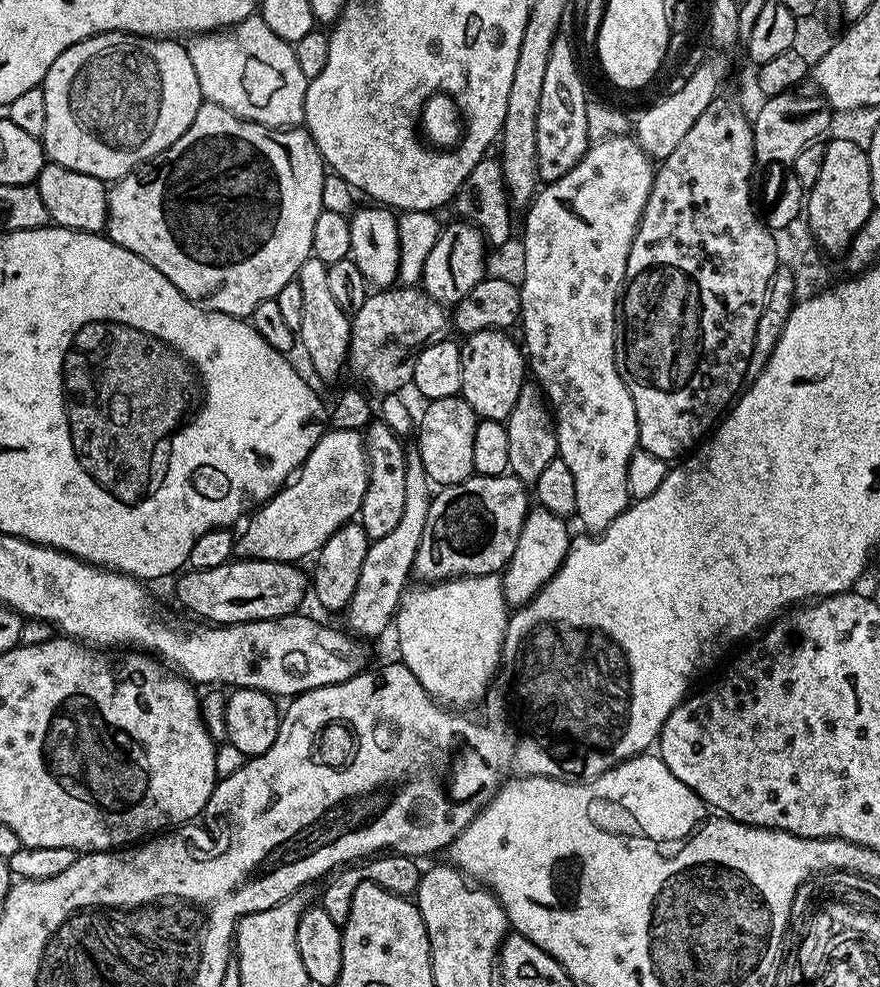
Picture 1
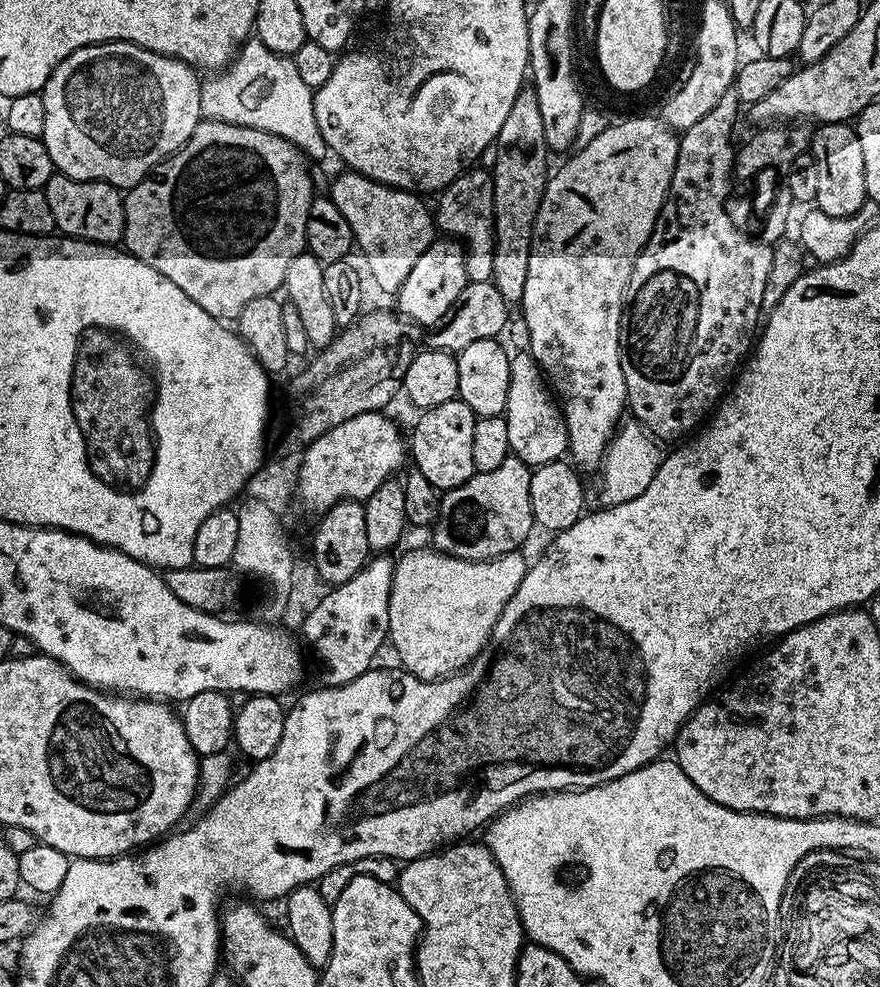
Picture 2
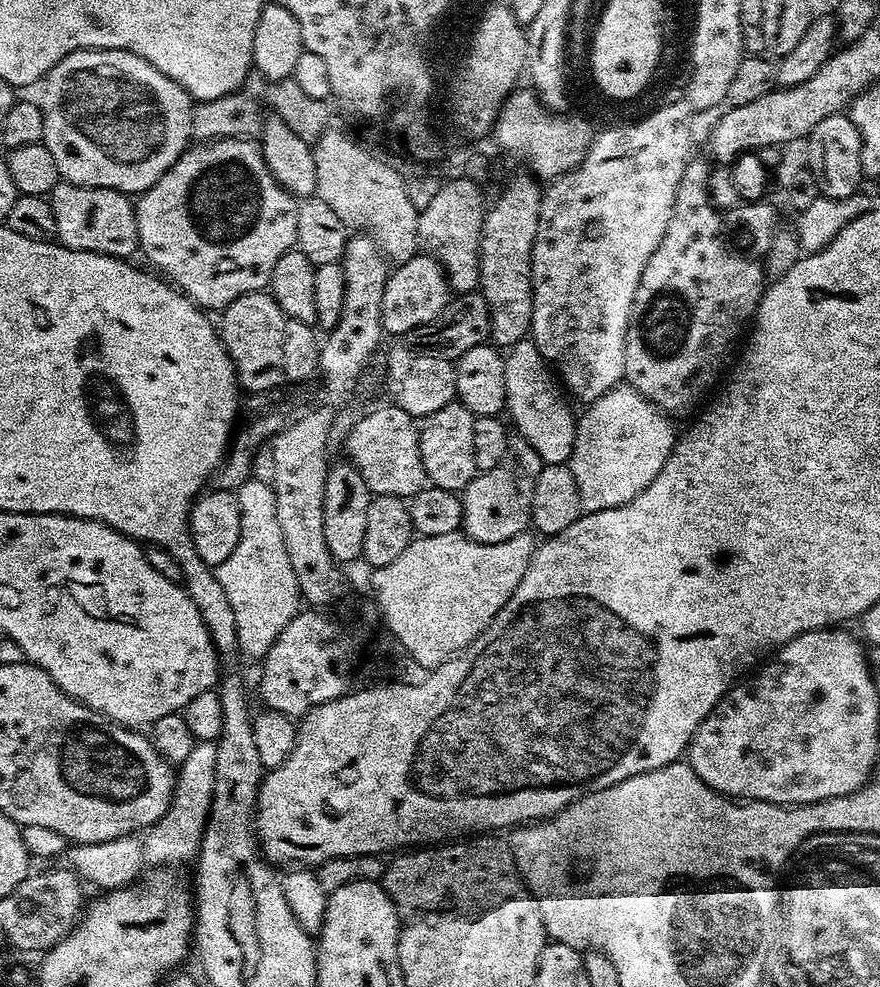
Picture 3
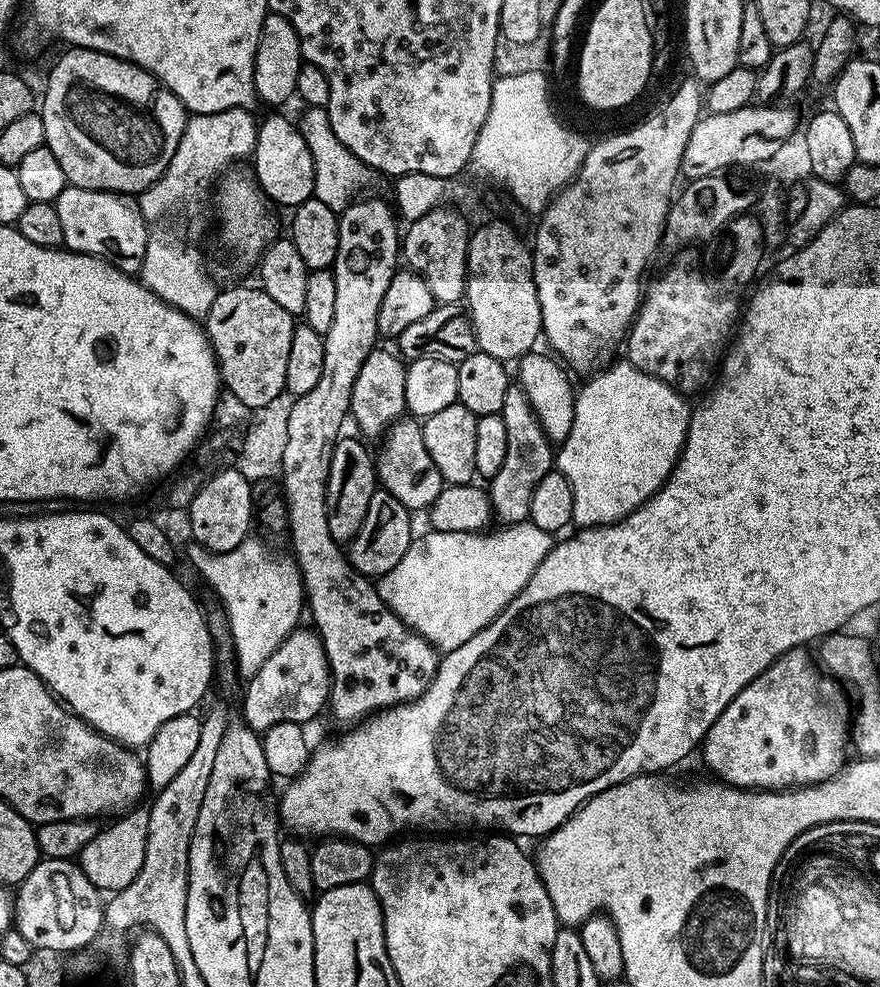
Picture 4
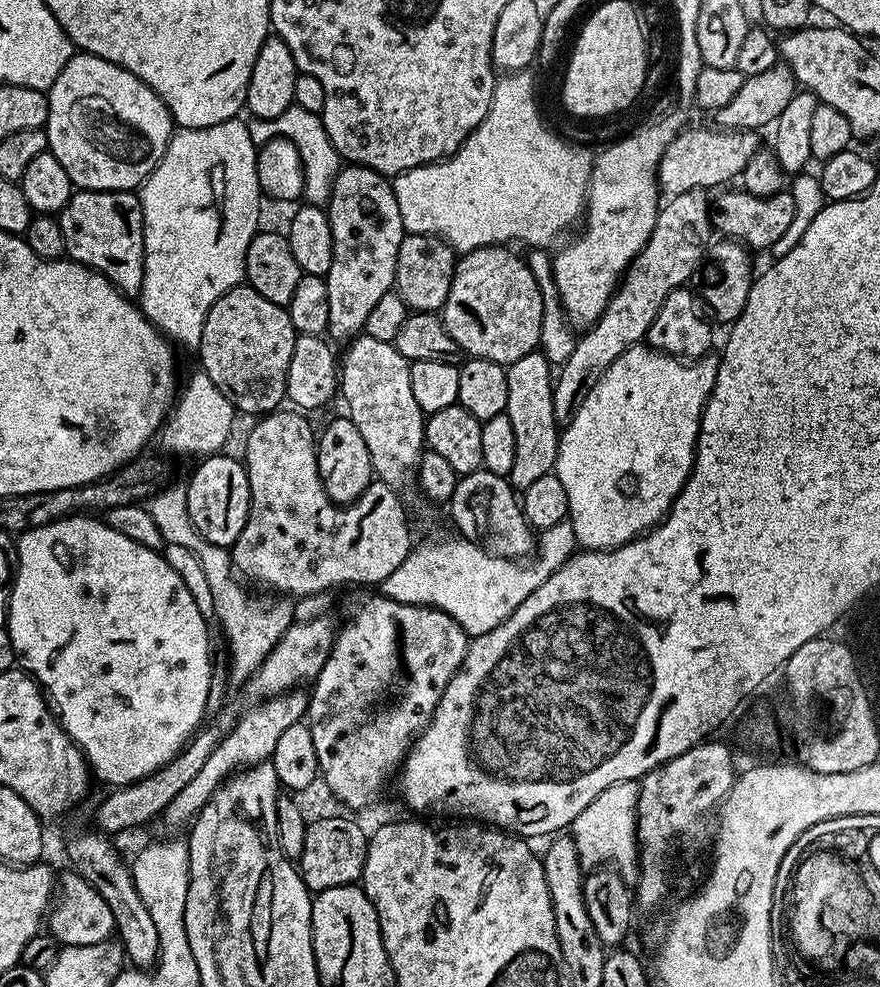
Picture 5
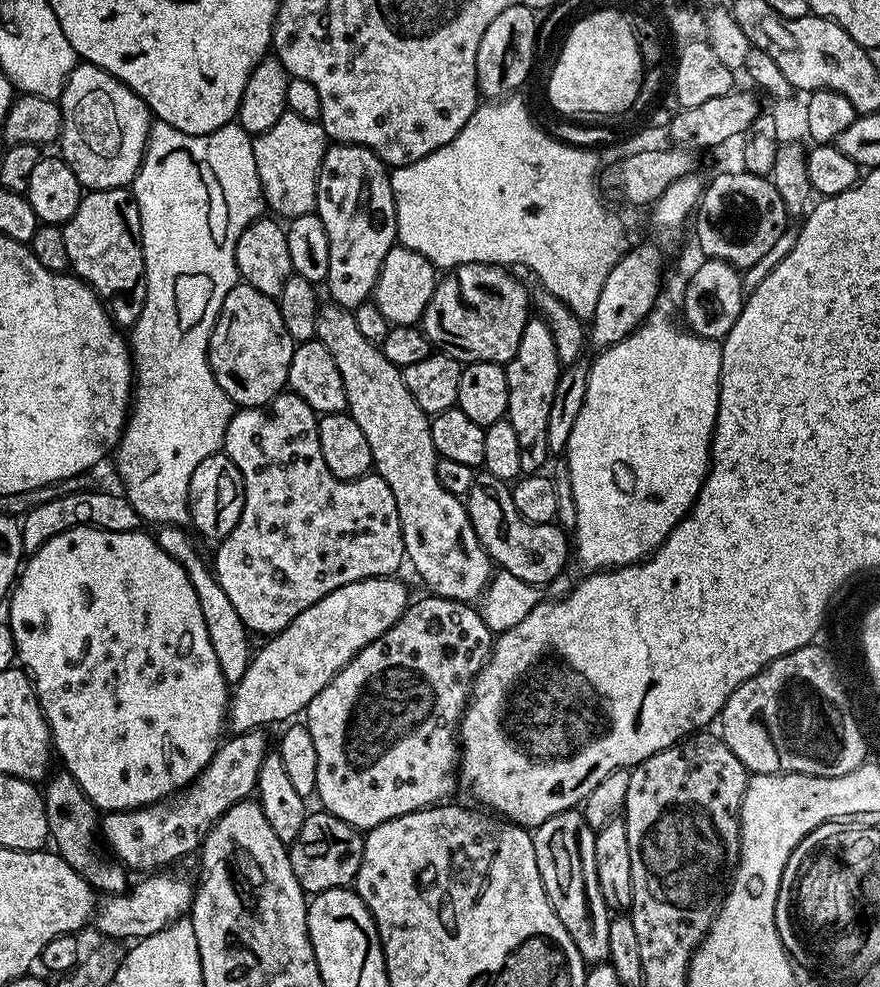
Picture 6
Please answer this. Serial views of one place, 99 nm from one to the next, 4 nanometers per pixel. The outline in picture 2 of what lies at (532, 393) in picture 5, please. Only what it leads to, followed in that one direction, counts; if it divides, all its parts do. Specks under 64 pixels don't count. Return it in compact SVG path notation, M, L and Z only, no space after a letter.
M510 454L498 466L498 470L477 472L462 486L451 488L440 498L440 509L436 515L436 523L431 525L431 547L445 556L456 556L459 560L497 560L507 552L523 549L528 535L534 532L534 521L530 510L530 478L532 468L525 465L518 457Z

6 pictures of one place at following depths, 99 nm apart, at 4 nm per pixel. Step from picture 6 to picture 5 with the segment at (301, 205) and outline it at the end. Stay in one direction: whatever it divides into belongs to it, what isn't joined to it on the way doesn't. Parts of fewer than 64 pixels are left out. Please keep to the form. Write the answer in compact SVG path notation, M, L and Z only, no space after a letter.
M293 103L292 107L282 110L282 114L278 114L278 118L273 120L252 118L247 121L247 125L250 130L250 138L258 146L270 142L276 136L281 136L282 139L288 139L292 142L297 147L298 154L301 155L301 162L304 167L303 199L309 204L327 205L328 198L332 194L332 183L342 167L342 158L334 150L334 146L326 134L321 113L302 110L302 106Z

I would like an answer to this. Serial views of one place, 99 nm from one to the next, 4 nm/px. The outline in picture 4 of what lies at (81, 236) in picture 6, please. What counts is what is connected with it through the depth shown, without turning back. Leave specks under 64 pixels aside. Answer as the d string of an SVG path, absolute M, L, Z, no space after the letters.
M69 186L58 194L54 203L62 222L63 247L67 251L97 256L124 272L139 273L146 258L150 225L135 195Z

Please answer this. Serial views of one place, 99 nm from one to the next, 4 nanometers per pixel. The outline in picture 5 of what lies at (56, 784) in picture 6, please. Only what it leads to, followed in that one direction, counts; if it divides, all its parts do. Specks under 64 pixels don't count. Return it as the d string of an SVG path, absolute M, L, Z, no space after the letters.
M99 830L80 832L68 844L68 860L71 871L77 872L110 906L116 923L115 935L124 948L127 963L136 970L148 970L156 963L160 955L160 939L158 926L154 926L154 918L150 918L150 910L146 910L146 902L138 894L138 886L134 886L132 869L129 861L120 857L120 852L111 844L109 837Z

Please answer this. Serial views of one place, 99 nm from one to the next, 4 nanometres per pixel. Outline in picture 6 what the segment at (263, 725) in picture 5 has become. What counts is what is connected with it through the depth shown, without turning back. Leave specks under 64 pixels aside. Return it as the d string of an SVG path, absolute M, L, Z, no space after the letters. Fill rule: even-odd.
M263 731L241 732L225 739L217 747L212 761L196 775L187 788L180 789L171 798L165 798L144 808L130 812L106 812L98 824L98 832L108 843L107 851L125 869L133 873L152 874L167 869L168 864L183 856L199 853L206 834L238 802L249 799L256 791L258 770L270 751ZM228 740L228 741L227 741ZM112 852L113 853L112 853ZM133 868L133 869L132 869Z

